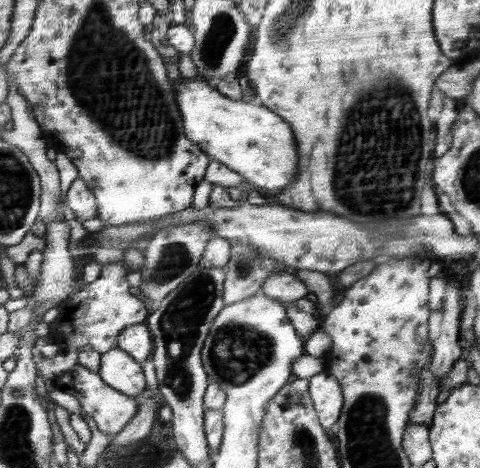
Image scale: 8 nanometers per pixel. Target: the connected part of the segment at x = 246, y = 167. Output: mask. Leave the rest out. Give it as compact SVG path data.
M200 78L184 79L181 84L176 85L178 103L185 118L185 127L188 137L196 142L213 160L222 163L238 171L251 184L268 190L269 194L276 194L288 184L296 180L298 174L298 146L294 140L294 132L288 122L282 122L278 114L262 104L234 100L229 96L221 94L218 86L213 82L204 81Z

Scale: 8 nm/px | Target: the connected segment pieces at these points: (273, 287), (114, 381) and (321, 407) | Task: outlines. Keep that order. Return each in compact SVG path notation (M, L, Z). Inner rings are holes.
M290 270L270 274L260 290L265 292L269 298L281 300L285 304L296 302L309 294L306 283L298 279Z
M120 346L103 354L101 375L110 386L130 396L142 397L147 392L144 364Z
M318 373L309 378L309 394L317 412L319 423L328 430L343 407L343 394L337 378L327 373Z

